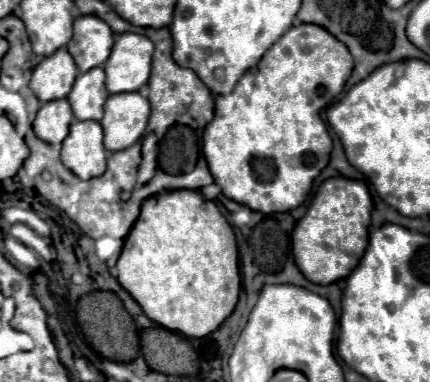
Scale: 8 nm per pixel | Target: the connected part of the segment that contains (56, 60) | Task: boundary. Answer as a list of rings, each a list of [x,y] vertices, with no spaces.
[[[60,48],[34,68],[30,90],[36,94],[40,102],[66,98],[72,90],[76,76],[78,72],[72,56],[68,56],[66,48]]]

